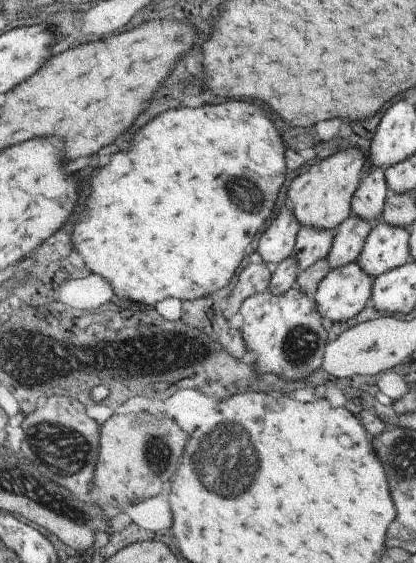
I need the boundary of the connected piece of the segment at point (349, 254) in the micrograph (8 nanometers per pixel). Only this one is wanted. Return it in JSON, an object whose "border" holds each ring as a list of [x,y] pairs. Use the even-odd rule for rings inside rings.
{"border":[[[352,214],[336,231],[335,243],[328,257],[331,267],[341,269],[351,263],[357,263],[376,224],[376,221]]]}

